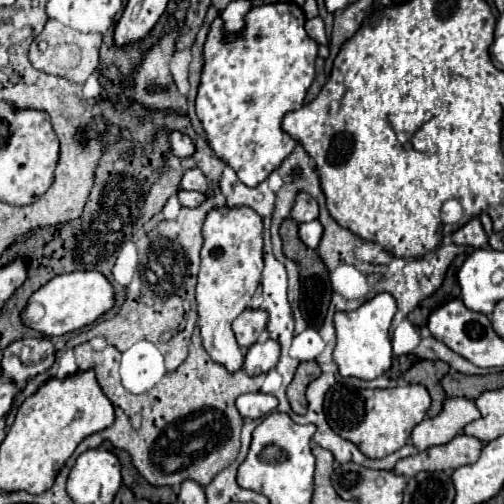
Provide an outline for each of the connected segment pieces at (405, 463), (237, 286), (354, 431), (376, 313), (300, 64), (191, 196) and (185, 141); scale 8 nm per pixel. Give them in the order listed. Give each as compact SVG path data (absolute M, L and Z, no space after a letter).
M464 433L456 435L450 443L440 447L430 447L414 457L404 457L394 467L394 473L404 477L414 477L420 471L448 471L458 469L462 465L476 463L482 451L482 441L476 437L468 437Z
M248 207L242 209L214 209L204 223L204 247L202 265L196 285L198 301L198 327L202 331L202 343L212 361L220 363L234 373L242 369L244 355L234 339L232 321L248 307L254 291L260 285L262 275L262 219Z
M334 385L324 399L324 413L328 425L344 439L354 441L366 457L380 459L402 449L412 429L426 417L430 407L430 395L424 385L404 385L394 389L348 389L346 385Z
M378 293L374 299L366 301L356 311L336 313L336 347L334 361L342 377L358 377L372 381L380 377L392 365L392 345L390 345L390 323L396 315L396 301L390 293Z
M270 3L252 9L246 15L246 27L242 35L230 43L224 43L222 19L216 17L204 45L204 71L196 97L196 115L208 135L210 149L216 157L226 161L248 187L260 185L272 171L276 171L282 161L292 153L296 141L282 131L280 123L288 111L300 109L308 87L314 81L314 61L316 61L316 41L304 31L304 11L294 3Z
M178 191L178 199L180 199L182 205L194 209L194 207L202 205L208 197L204 193L196 193L196 191Z
M178 131L170 133L170 147L172 147L172 153L178 155L178 157L192 157L194 155L192 139L182 135L182 133L178 133Z

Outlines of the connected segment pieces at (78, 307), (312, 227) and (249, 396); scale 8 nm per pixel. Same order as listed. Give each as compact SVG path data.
M74 271L58 275L50 279L44 287L40 287L30 297L26 309L22 311L22 321L48 337L60 337L94 323L100 315L104 315L112 307L114 307L114 287L100 271Z
M318 219L314 221L308 221L308 223L302 223L298 227L298 237L302 239L302 243L310 249L316 249L318 247L318 241L322 237L322 225Z
M260 391L258 393L246 393L246 395L240 395L236 399L236 407L238 407L242 417L260 419L278 407L278 399L274 395L266 395Z

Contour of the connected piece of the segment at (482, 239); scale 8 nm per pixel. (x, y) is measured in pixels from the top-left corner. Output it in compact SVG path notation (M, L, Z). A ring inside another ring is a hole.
M472 219L470 223L466 223L462 229L458 229L452 237L452 243L456 243L456 245L472 245L472 247L476 247L476 249L486 249L486 247L490 247L488 245L488 237L486 237L486 231L484 231L484 227L482 227L482 223L480 223L480 219Z

